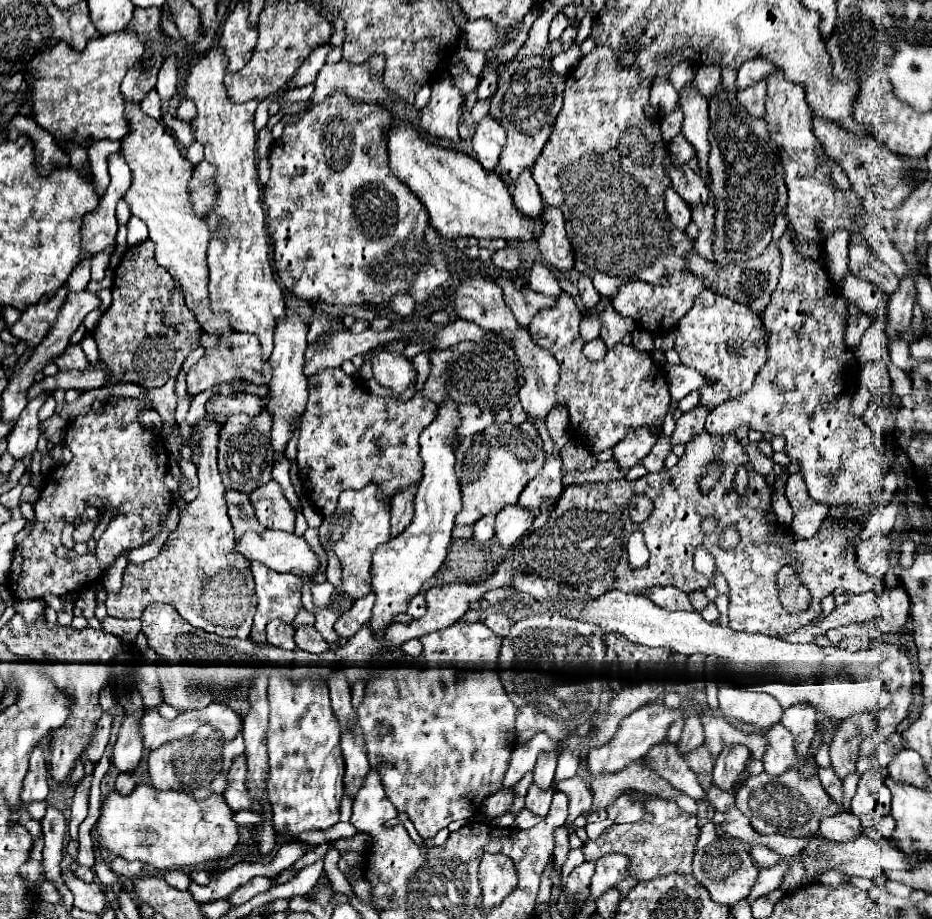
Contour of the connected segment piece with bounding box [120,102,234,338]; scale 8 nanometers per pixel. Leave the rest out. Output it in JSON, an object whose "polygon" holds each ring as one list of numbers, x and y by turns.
{"polygon":[[128,102,126,118,130,122,132,132,124,138,120,152,124,154,132,170,132,186,126,192,124,200,128,202,130,212,146,222,150,238,156,242,156,262,164,266,182,286,186,304,196,314,196,320,200,322,202,330,224,338,224,334,232,334,234,330,228,322,228,314,220,314,210,308,206,256,214,230,210,228,206,216,196,216,192,208,188,184,194,174,194,166,180,154,176,140,166,130,166,126,146,116,140,110,140,104]]}

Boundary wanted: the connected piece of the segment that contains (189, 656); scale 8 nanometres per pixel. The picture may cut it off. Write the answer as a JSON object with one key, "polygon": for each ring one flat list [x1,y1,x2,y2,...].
{"polygon":[[152,604,144,610,142,632,146,634,148,648,152,648,162,662,168,664,282,664,282,666,308,666,308,652,304,650,280,650,270,644,256,644,240,638,220,638,194,628,190,622,168,604]]}

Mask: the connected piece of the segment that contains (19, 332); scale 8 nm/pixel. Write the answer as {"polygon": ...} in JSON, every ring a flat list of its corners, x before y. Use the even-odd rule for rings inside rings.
{"polygon":[[62,286,54,298,42,298,36,306,30,306,22,312,20,320,10,328,10,332,16,338,22,338,28,342,28,346,38,346,38,342,44,338,44,334,52,328,52,322,56,322,60,306,64,304,64,298,70,290]]}

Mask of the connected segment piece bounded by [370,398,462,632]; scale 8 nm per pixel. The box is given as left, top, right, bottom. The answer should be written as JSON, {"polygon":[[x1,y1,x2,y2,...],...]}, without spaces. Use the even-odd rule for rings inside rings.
{"polygon":[[444,398,444,402,438,406,434,422,420,434,420,456,424,470,418,494,414,498,414,518,404,532,400,532,396,538,390,538,386,544,380,544,372,560,372,592,376,594,376,602,370,622,376,632,382,632,396,614,406,610,410,598,420,592,422,584,436,574,446,558,454,518,462,508,460,482,454,470,456,444,452,442,458,436,460,422,462,418,458,404,452,402,452,398]]}

